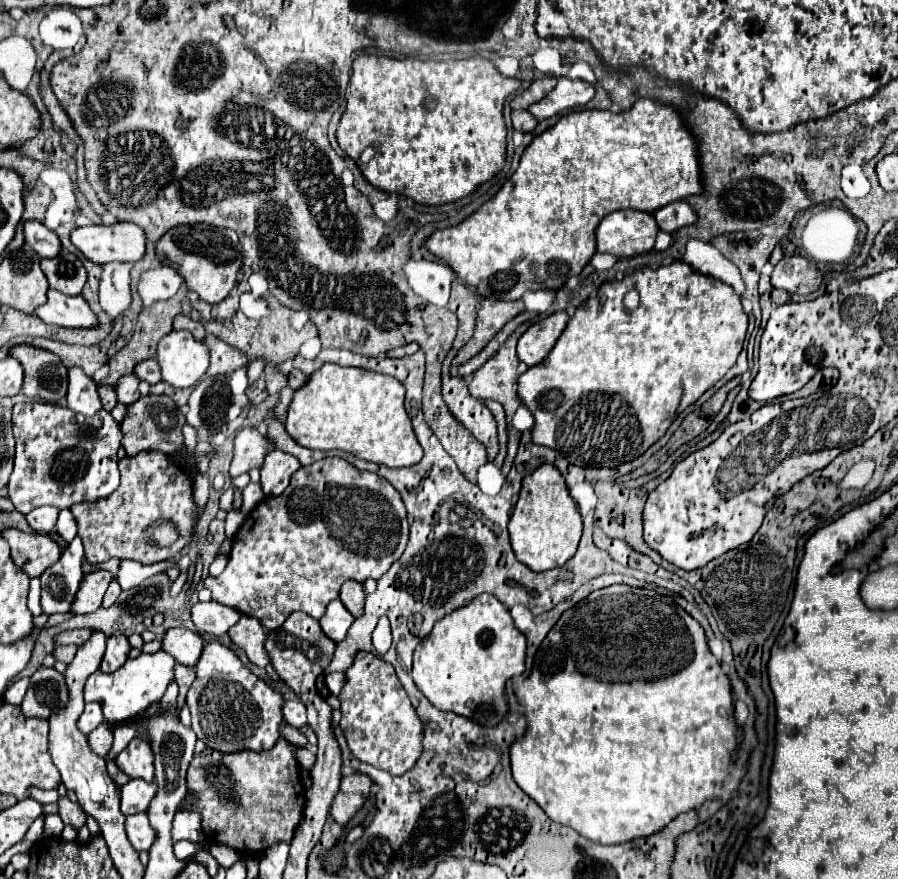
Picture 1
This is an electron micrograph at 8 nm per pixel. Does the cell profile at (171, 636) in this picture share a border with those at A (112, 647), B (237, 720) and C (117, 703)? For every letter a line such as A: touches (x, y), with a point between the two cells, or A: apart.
A: apart
B: touches (200, 653)
C: touches (169, 654)

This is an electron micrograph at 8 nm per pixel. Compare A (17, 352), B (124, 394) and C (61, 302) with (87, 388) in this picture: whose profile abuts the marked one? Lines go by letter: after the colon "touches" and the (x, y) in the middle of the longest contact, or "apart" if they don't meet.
A: touches (67, 386)
B: apart
C: apart

